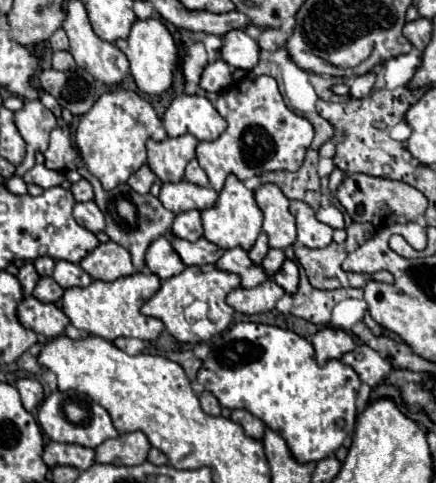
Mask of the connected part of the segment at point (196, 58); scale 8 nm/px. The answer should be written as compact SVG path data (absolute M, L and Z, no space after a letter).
M195 43L187 49L187 55L183 59L183 75L189 83L199 83L201 71L207 67L207 53L201 43Z

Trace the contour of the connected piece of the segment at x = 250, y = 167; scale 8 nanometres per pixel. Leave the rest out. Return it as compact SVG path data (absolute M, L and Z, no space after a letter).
M261 75L239 79L231 89L219 95L215 109L227 121L227 131L215 141L201 141L197 145L197 161L217 193L227 175L245 181L269 171L297 171L301 167L313 139L313 127L305 117L293 113L285 105L273 77Z

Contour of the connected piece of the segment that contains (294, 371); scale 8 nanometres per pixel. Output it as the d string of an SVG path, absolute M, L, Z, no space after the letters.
M249 321L235 323L213 339L211 353L203 359L201 371L197 371L197 381L203 385L205 391L217 397L221 407L247 409L269 429L279 433L287 441L291 455L299 463L321 461L333 455L355 427L355 399L361 387L357 373L349 365L335 359L329 361L325 367L319 367L315 363L313 345L287 329Z

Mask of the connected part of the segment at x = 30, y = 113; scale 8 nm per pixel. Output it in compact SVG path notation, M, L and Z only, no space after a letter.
M35 99L25 101L25 107L15 113L15 123L27 143L27 157L17 167L17 173L25 173L35 165L35 155L47 151L49 133L53 131L53 127L57 127L57 119L39 99Z

